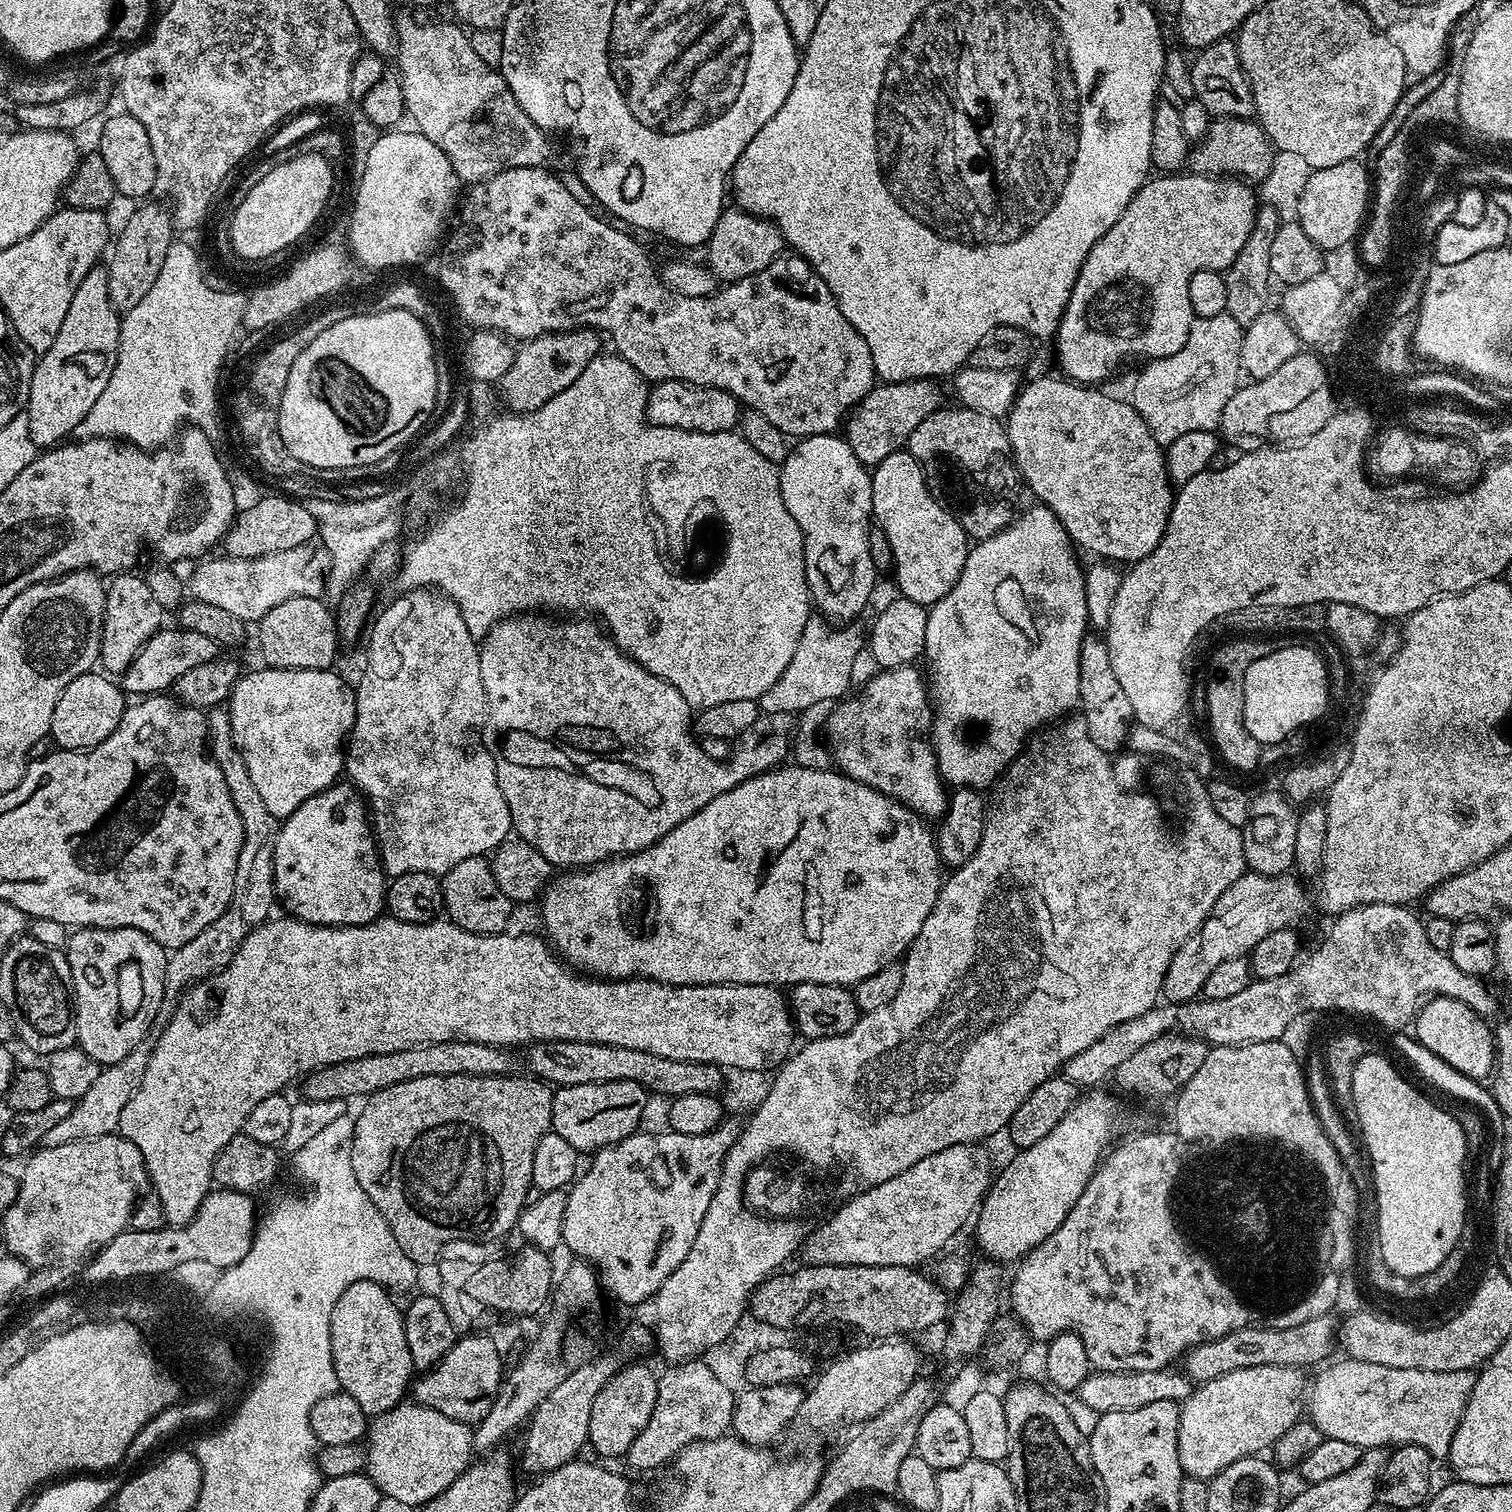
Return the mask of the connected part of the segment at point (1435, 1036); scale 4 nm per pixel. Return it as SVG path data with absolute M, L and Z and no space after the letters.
M1434 996L1417 1011L1414 1036L1422 1047L1442 1058L1442 1062L1454 1066L1454 1070L1471 1080L1484 1082L1491 1077L1496 1066L1496 1037L1488 1024L1489 1021L1470 1010L1470 1006L1454 998Z

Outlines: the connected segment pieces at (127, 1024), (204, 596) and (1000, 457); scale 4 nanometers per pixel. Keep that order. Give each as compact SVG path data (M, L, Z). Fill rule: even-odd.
M78 928L68 937L66 955L72 975L72 999L76 1009L76 1044L86 1054L90 1054L90 1058L94 1058L101 1066L122 1062L122 1058L126 1058L126 1054L130 1054L139 1044L143 1044L149 1039L147 1037L148 1031L151 1030L156 1015L164 1008L164 983L166 982L168 952L158 942L154 942L154 938L142 934L142 930L134 930L133 928Z
M311 547L294 550L278 550L274 554L266 554L258 558L238 558L220 554L217 560L205 559L190 582L190 592L195 599L210 602L210 606L218 606L234 614L234 618L245 622L258 622L274 606L286 602L286 598L299 596L323 597L326 592L326 576L320 572L320 564L312 557Z
M963 406L955 407L940 408L923 420L914 434L910 434L906 451L920 463L929 485L935 486L935 495L956 517L964 533L973 541L985 540L1007 528L1017 515L1018 507L1012 491L1016 488L1016 480L1018 484L1018 469L1012 459L1008 429L997 417Z

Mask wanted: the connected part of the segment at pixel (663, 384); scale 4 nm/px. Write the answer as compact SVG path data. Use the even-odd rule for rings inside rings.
M657 380L649 387L644 414L649 424L670 426L702 434L730 432L737 427L742 405L726 390L698 386L681 380Z

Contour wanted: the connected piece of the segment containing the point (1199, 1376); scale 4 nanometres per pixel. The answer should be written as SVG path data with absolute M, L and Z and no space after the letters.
M1326 1315L1322 1318L1310 1318L1310 1322L1302 1322L1302 1326L1249 1326L1234 1330L1214 1342L1191 1348L1183 1357L1183 1371L1197 1385L1202 1385L1214 1378L1222 1378L1222 1374L1230 1374L1230 1370L1247 1370L1249 1366L1286 1366L1308 1370L1311 1364L1323 1365L1329 1359L1327 1356L1331 1354L1332 1344L1334 1348L1334 1341L1338 1336L1337 1321L1332 1319L1331 1315Z

